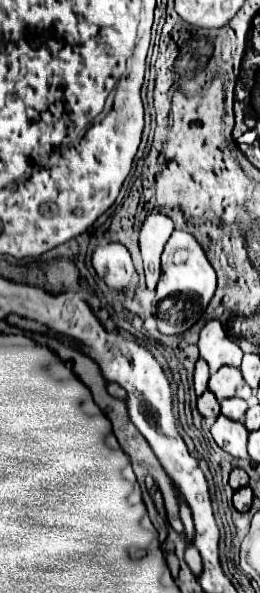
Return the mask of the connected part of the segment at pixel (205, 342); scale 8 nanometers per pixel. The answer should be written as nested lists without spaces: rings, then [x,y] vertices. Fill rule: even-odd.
[[[209,320],[199,334],[199,354],[209,364],[209,370],[217,372],[221,366],[237,368],[243,352],[219,320]]]

